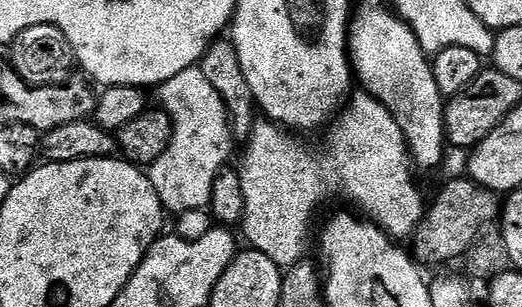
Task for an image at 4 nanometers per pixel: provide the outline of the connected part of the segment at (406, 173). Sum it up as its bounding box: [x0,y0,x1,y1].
[240,90,422,269]

